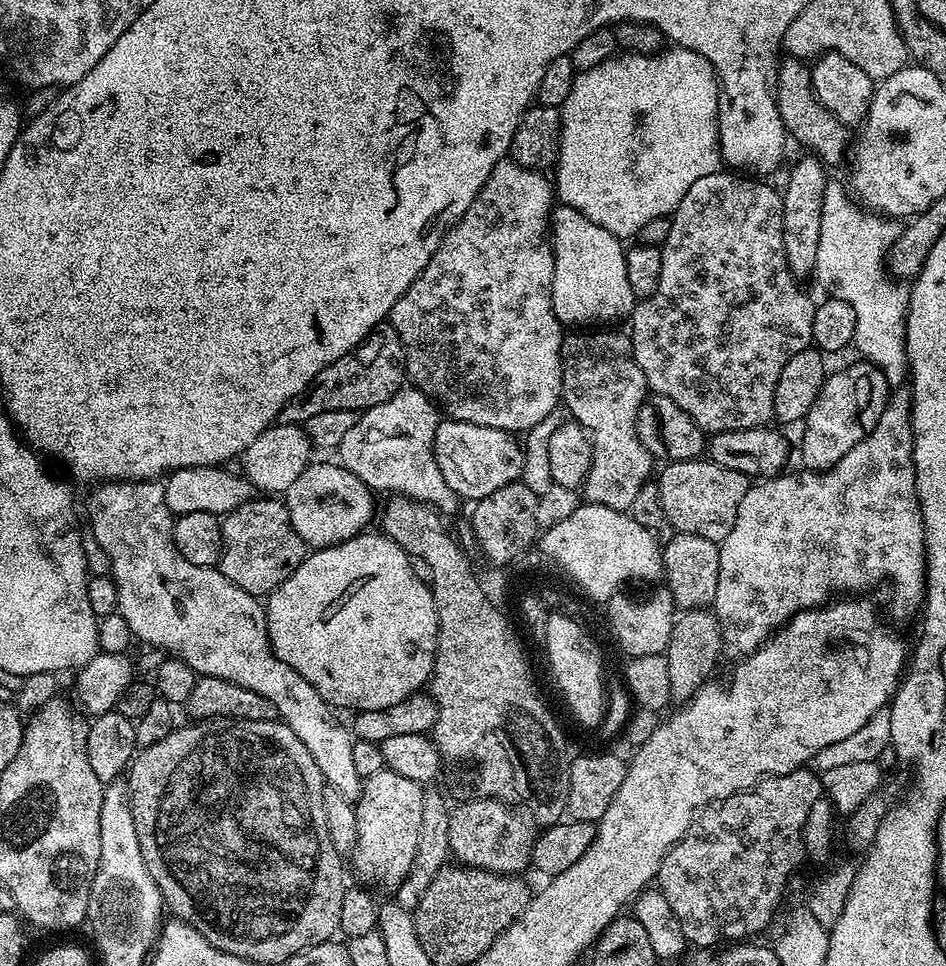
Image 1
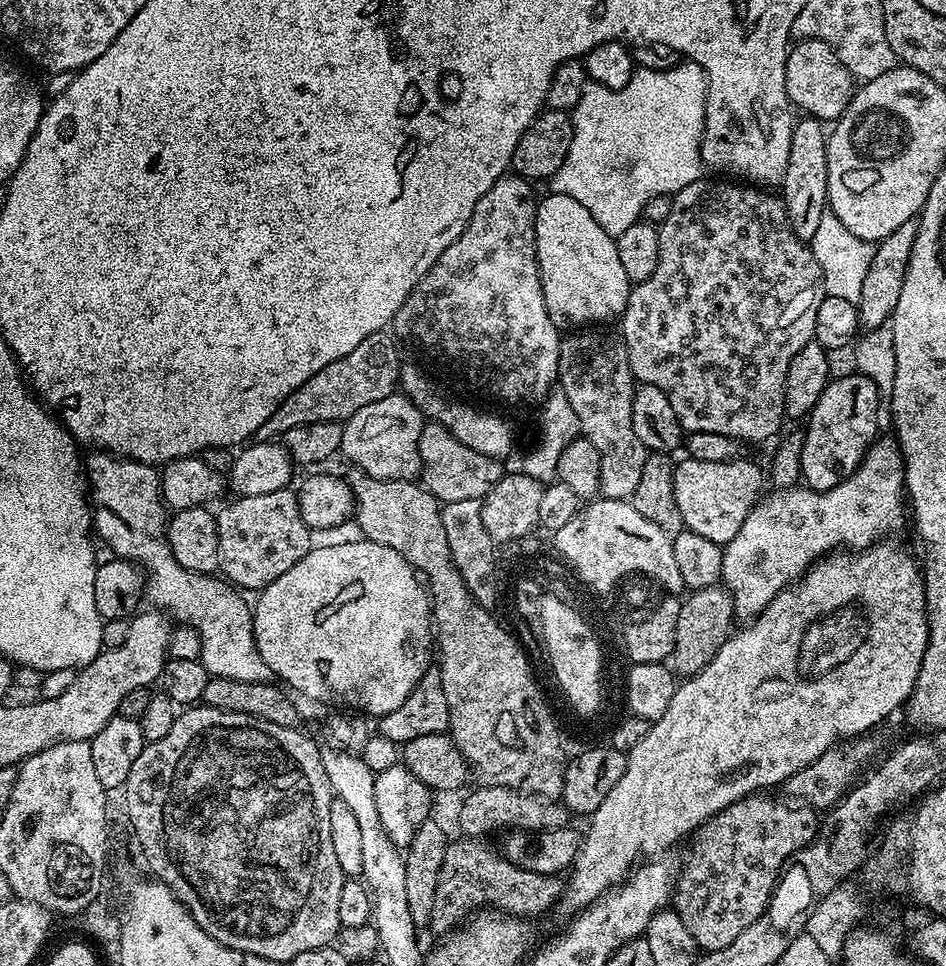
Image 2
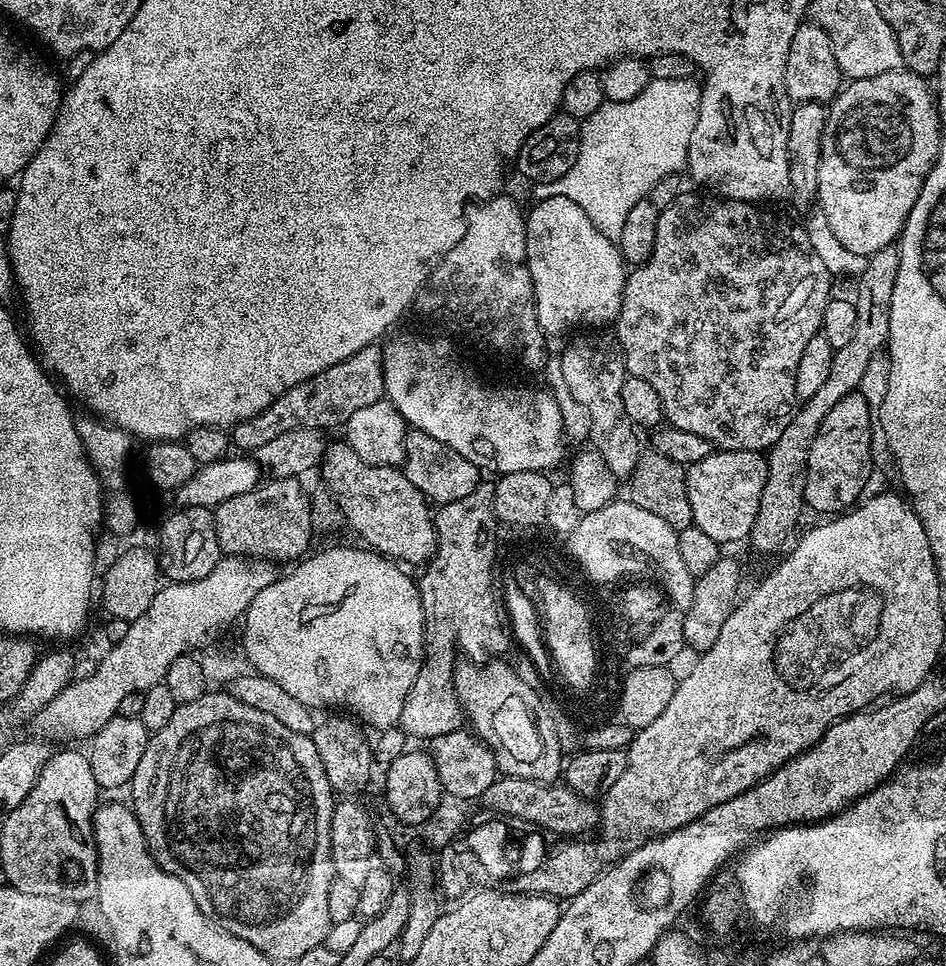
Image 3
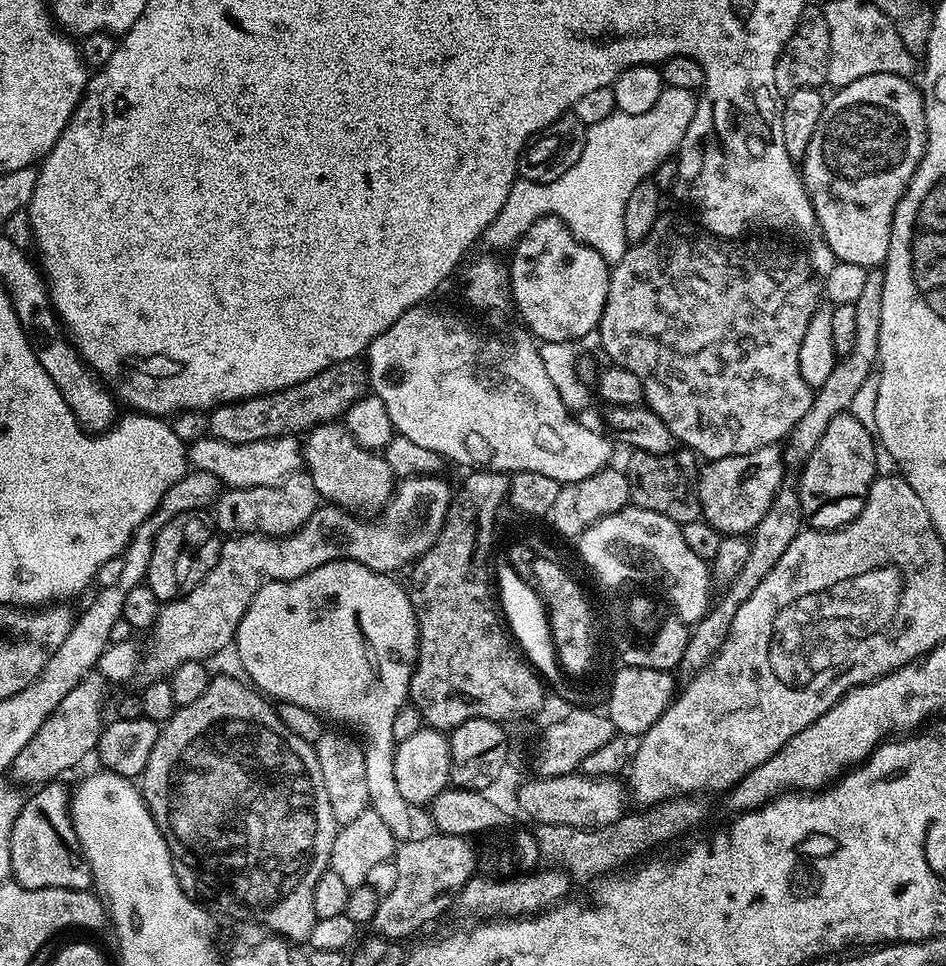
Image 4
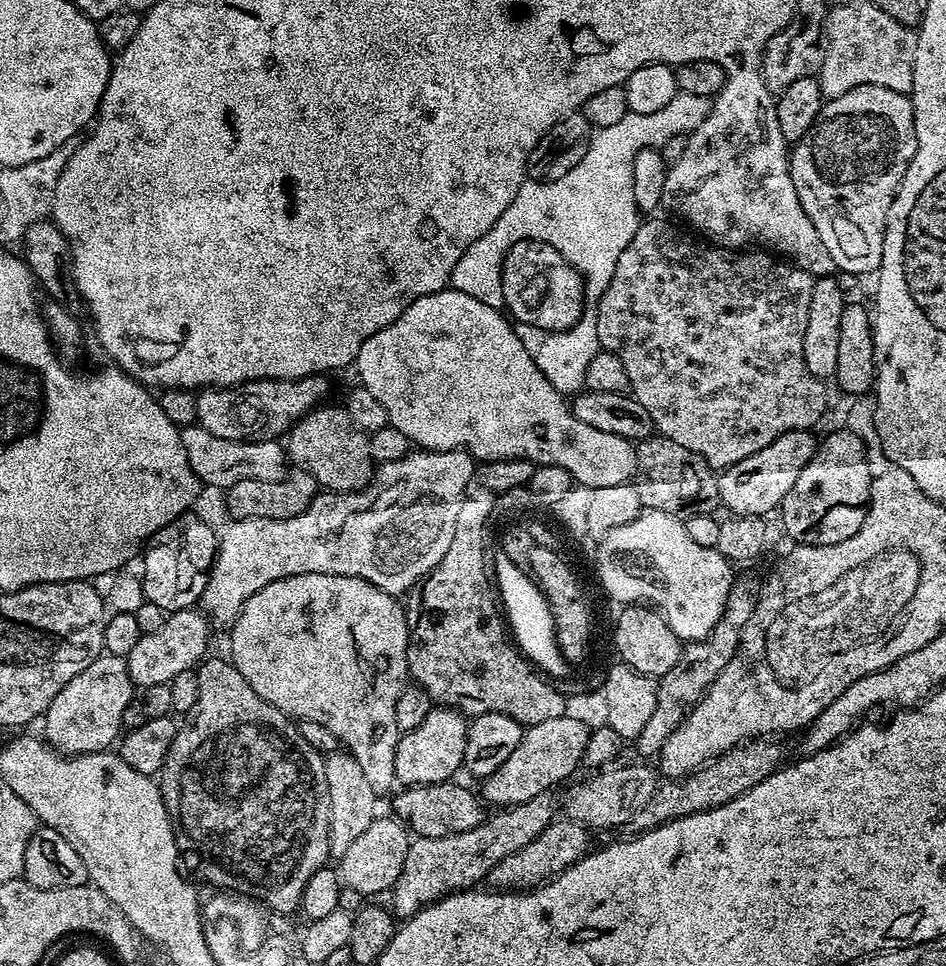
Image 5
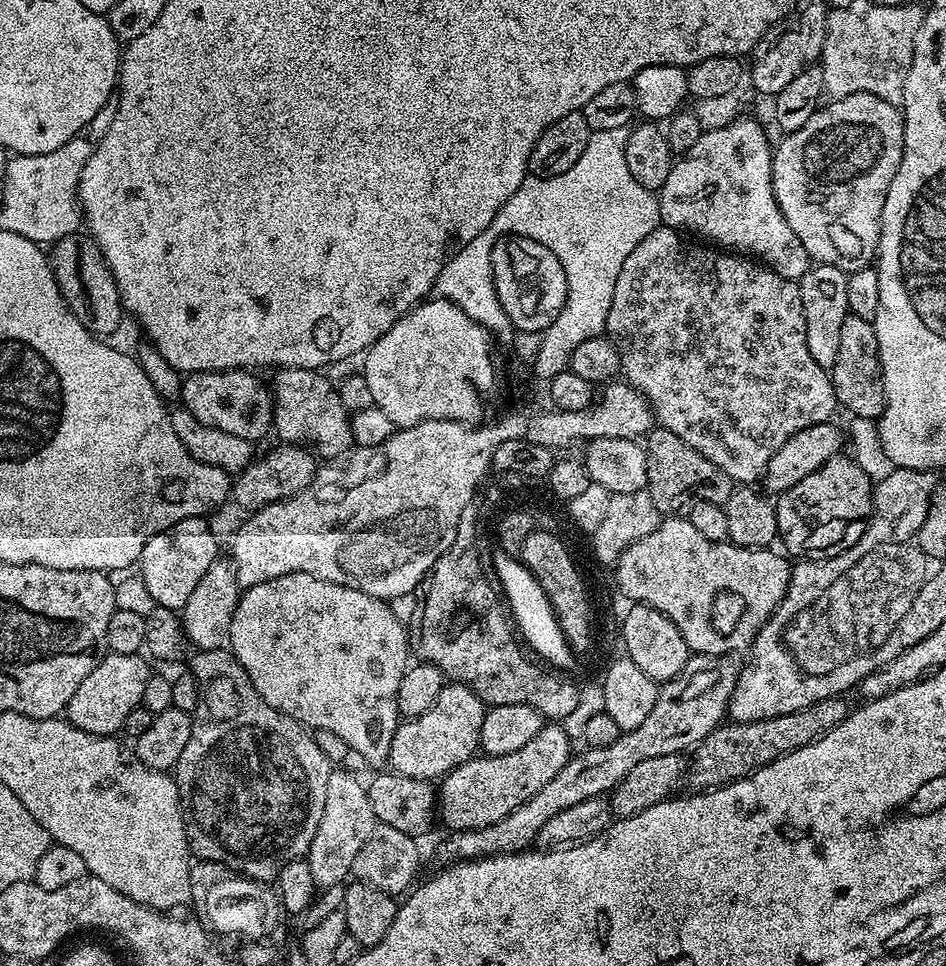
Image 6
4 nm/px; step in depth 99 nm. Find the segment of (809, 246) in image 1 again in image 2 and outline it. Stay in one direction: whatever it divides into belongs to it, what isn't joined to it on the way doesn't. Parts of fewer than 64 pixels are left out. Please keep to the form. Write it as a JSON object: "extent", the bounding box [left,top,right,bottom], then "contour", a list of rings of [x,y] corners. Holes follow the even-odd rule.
{"extent":[782,118,828,242],"contour":[[[815,118],[800,119],[792,126],[790,158],[786,162],[782,181],[782,199],[793,234],[802,241],[811,242],[818,234],[822,214],[828,208],[828,142],[826,128],[821,121]]]}

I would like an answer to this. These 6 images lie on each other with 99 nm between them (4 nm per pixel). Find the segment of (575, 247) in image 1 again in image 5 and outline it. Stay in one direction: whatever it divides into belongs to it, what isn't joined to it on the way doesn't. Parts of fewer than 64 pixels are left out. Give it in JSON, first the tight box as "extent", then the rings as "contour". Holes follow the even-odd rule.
{"extent":[500,240,585,333],"contour":[[[537,240],[518,242],[506,254],[500,273],[502,304],[517,325],[544,328],[545,333],[562,332],[585,315],[584,281],[554,246]]]}

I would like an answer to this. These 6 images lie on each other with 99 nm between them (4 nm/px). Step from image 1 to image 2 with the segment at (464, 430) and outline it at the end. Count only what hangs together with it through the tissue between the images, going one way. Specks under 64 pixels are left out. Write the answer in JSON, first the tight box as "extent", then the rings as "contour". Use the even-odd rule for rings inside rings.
{"extent":[420,423,502,504],"contour":[[[425,423],[420,435],[420,467],[423,487],[444,504],[463,500],[480,500],[500,481],[502,469],[499,459],[484,456],[463,444],[443,424]]]}

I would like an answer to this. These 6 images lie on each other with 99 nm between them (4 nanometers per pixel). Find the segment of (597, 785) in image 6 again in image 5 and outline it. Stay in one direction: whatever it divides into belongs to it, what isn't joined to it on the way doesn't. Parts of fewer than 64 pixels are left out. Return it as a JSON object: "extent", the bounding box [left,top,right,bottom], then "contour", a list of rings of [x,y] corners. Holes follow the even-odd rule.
{"extent":[390,579,758,918],"contour":[[[737,579],[726,598],[726,606],[710,634],[701,640],[689,640],[681,647],[678,662],[674,662],[674,670],[659,677],[656,685],[658,702],[654,702],[654,714],[650,714],[650,722],[646,722],[646,730],[637,736],[634,747],[644,756],[655,757],[662,750],[666,738],[684,721],[688,711],[704,696],[704,692],[722,674],[726,662],[734,658],[740,645],[740,632],[744,629],[754,613],[758,588],[748,580]],[[543,792],[538,794],[538,798],[530,798],[530,802],[493,811],[483,824],[462,833],[446,834],[445,837],[416,836],[406,850],[402,874],[398,874],[398,882],[390,889],[391,911],[397,917],[407,918],[452,892],[472,890],[479,885],[476,884],[479,880],[487,881],[490,870],[494,870],[506,854],[514,854],[522,850],[522,846],[530,846],[530,842],[546,830],[550,821],[557,819],[558,800],[554,797],[552,792]]]}

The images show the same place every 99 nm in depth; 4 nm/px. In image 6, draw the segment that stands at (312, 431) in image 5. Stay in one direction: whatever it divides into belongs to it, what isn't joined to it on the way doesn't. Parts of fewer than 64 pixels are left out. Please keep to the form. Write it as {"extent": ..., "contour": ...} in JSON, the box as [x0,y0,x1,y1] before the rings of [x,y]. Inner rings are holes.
{"extent":[272,368,353,462],"contour":[[[282,368],[275,373],[275,408],[272,428],[285,444],[303,445],[312,440],[310,448],[317,457],[332,462],[343,457],[353,447],[352,422],[346,406],[342,406],[339,387],[310,368]]]}

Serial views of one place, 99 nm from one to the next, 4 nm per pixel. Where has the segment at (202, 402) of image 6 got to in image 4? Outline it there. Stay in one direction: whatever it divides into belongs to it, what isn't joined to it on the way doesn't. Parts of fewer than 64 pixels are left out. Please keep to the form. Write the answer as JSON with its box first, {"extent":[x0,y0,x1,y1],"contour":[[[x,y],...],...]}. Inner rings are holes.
{"extent":[207,359,369,444],"contour":[[[359,359],[338,362],[334,366],[326,366],[314,378],[306,378],[306,382],[298,382],[289,388],[277,392],[269,392],[267,396],[251,396],[248,400],[237,400],[235,404],[219,404],[217,408],[207,413],[208,428],[211,435],[219,440],[241,444],[242,442],[258,442],[279,436],[296,436],[307,433],[319,424],[330,424],[339,421],[354,406],[354,402],[361,400],[369,391],[367,367]]]}

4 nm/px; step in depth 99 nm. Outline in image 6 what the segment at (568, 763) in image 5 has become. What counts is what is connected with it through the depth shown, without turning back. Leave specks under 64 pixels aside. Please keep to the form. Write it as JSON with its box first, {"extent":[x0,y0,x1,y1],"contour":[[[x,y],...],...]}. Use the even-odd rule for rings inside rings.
{"extent":[439,722,574,832],"contour":[[[548,722],[545,723],[542,730],[538,730],[538,734],[534,734],[534,738],[530,738],[530,742],[526,742],[526,746],[514,750],[514,754],[502,754],[501,756],[477,754],[473,756],[472,759],[467,760],[465,764],[458,766],[439,781],[439,819],[444,819],[445,826],[452,832],[465,832],[475,828],[494,826],[494,822],[518,810],[522,802],[534,798],[534,794],[538,794],[538,790],[542,790],[542,786],[546,786],[546,782],[550,782],[550,778],[554,778],[554,774],[558,774],[562,766],[566,766],[566,762],[574,754],[572,746],[574,746],[573,741],[568,738],[566,730],[559,723]]]}

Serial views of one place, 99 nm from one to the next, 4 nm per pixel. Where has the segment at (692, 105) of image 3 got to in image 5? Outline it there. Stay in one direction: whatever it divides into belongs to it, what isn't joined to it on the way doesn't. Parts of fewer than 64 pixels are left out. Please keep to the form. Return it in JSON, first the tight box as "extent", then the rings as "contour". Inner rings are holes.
{"extent":[451,91,714,308],"contour":[[[676,91],[674,98],[662,110],[655,114],[634,114],[628,111],[614,126],[597,128],[590,138],[590,146],[586,154],[582,154],[582,162],[574,166],[562,178],[541,182],[538,180],[525,179],[524,185],[518,190],[514,202],[502,210],[498,222],[478,238],[478,242],[470,242],[466,254],[458,258],[458,266],[452,271],[451,287],[462,290],[462,294],[470,294],[470,298],[478,298],[478,302],[486,302],[486,306],[500,308],[502,297],[500,287],[502,286],[502,266],[506,254],[518,242],[523,240],[537,240],[543,244],[554,246],[562,258],[572,265],[573,270],[580,275],[584,281],[585,301],[595,302],[602,298],[606,286],[610,286],[610,278],[614,278],[614,266],[618,258],[622,258],[622,250],[630,246],[630,238],[640,229],[642,213],[634,202],[634,186],[632,185],[632,163],[643,148],[659,149],[672,135],[685,135],[693,128],[700,128],[704,120],[713,115],[714,104],[711,99],[702,94],[686,94]]]}

